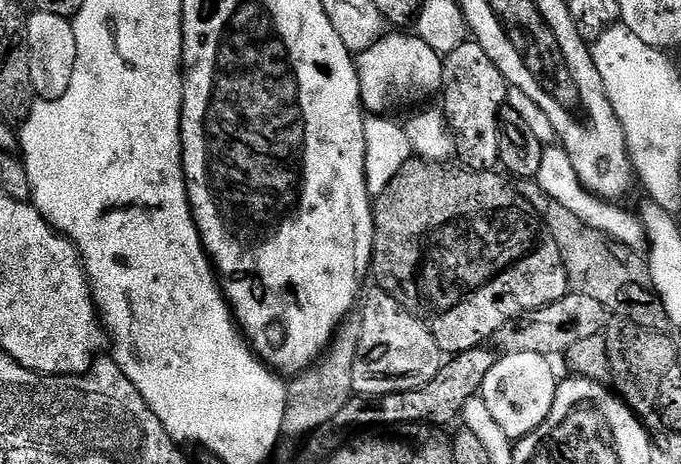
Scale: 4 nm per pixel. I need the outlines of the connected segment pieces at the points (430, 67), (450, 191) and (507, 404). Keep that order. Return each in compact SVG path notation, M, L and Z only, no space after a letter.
M392 30L381 36L366 51L355 57L356 77L360 83L360 102L370 114L388 114L391 108L416 104L441 91L444 61L420 37L404 30Z
M413 158L407 160L390 178L390 186L382 190L376 197L372 206L372 214L376 217L376 233L374 234L374 280L383 291L388 292L408 312L413 313L416 319L421 320L432 332L441 353L455 354L465 352L471 348L481 347L485 342L495 337L496 331L515 316L524 312L533 312L536 308L546 306L550 302L558 302L562 297L569 295L568 275L566 266L562 262L562 254L558 254L558 242L550 234L550 230L540 220L540 215L526 202L526 198L515 187L512 188L503 180L505 177L499 171L489 170L478 172L475 168L459 166L451 168L448 162L433 162Z
M510 352L501 355L494 370L486 374L479 395L484 397L494 422L498 422L498 426L502 426L502 430L506 430L506 434L514 442L529 436L538 426L542 426L554 406L558 375L552 369L552 364L553 361L547 356Z

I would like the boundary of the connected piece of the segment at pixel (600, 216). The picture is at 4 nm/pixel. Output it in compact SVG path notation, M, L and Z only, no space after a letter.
M548 146L544 149L542 158L542 170L534 177L536 183L542 186L554 202L559 202L561 206L566 206L566 210L571 210L577 218L582 218L586 226L598 230L603 236L609 236L616 241L621 248L627 248L633 254L640 254L648 247L648 232L644 224L640 221L639 215L635 211L627 212L626 209L610 200L603 200L602 197L594 195L589 188L578 178L578 170L574 170L574 162L570 154L559 146Z

